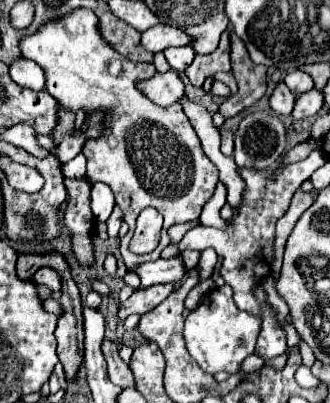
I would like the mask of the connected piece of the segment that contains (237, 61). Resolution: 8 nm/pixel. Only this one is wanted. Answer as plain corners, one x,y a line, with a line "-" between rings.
228,27
230,31
230,57
232,57
232,73
238,81
238,93
230,95
222,105
222,115
234,117
248,105
254,105
264,93
266,93
266,67
254,65
248,57
248,51
242,43
242,39

